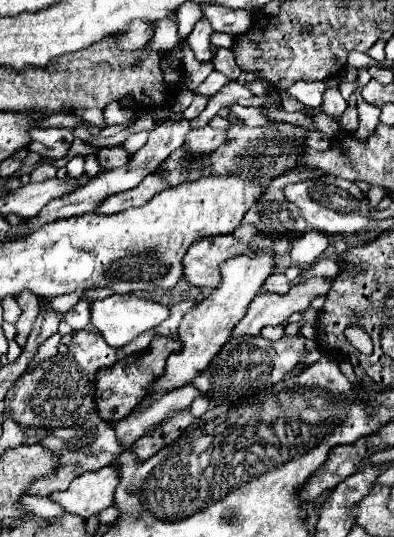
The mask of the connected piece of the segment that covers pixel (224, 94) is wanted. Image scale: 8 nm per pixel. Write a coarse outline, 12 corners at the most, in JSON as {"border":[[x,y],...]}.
{"border":[[238,81],[224,85],[210,97],[192,129],[208,125],[222,107],[250,99],[252,91]]}

